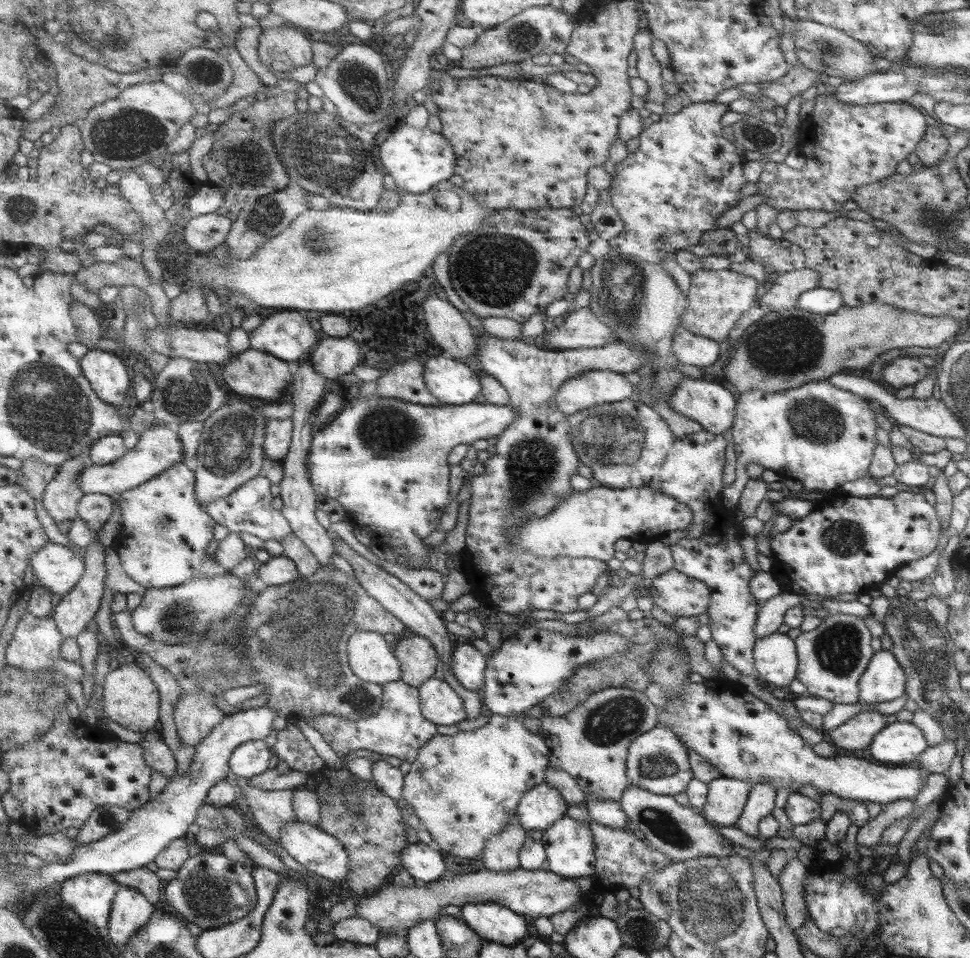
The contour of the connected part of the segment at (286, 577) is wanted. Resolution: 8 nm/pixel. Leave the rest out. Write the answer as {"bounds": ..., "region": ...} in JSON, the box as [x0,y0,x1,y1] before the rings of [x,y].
{"bounds":[256,554,301,587],"region":[[[286,554],[272,556],[256,574],[260,583],[268,587],[287,585],[301,577],[298,563]]]}

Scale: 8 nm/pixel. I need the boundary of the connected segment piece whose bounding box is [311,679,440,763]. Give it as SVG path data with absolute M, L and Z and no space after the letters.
M404 679L385 686L384 706L378 714L370 718L345 719L340 715L323 714L312 718L311 726L317 729L333 750L341 757L348 756L354 750L372 750L386 756L396 756L402 761L415 763L421 750L436 738L438 723L426 718L421 705L421 690Z

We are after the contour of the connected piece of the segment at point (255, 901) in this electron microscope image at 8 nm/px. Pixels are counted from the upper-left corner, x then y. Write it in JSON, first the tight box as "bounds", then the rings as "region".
{"bounds":[167,851,260,928],"region":[[[203,851],[179,871],[179,875],[167,886],[167,899],[176,913],[187,921],[202,924],[202,928],[220,928],[249,917],[258,908],[260,896],[253,872],[248,872],[244,864],[228,858],[221,851]]]}

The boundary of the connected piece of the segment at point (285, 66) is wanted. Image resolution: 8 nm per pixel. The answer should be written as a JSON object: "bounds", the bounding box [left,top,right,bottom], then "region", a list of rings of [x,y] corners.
{"bounds":[259,25,315,73],"region":[[[289,25],[264,32],[259,51],[268,69],[287,73],[315,62],[313,41],[308,33]]]}

